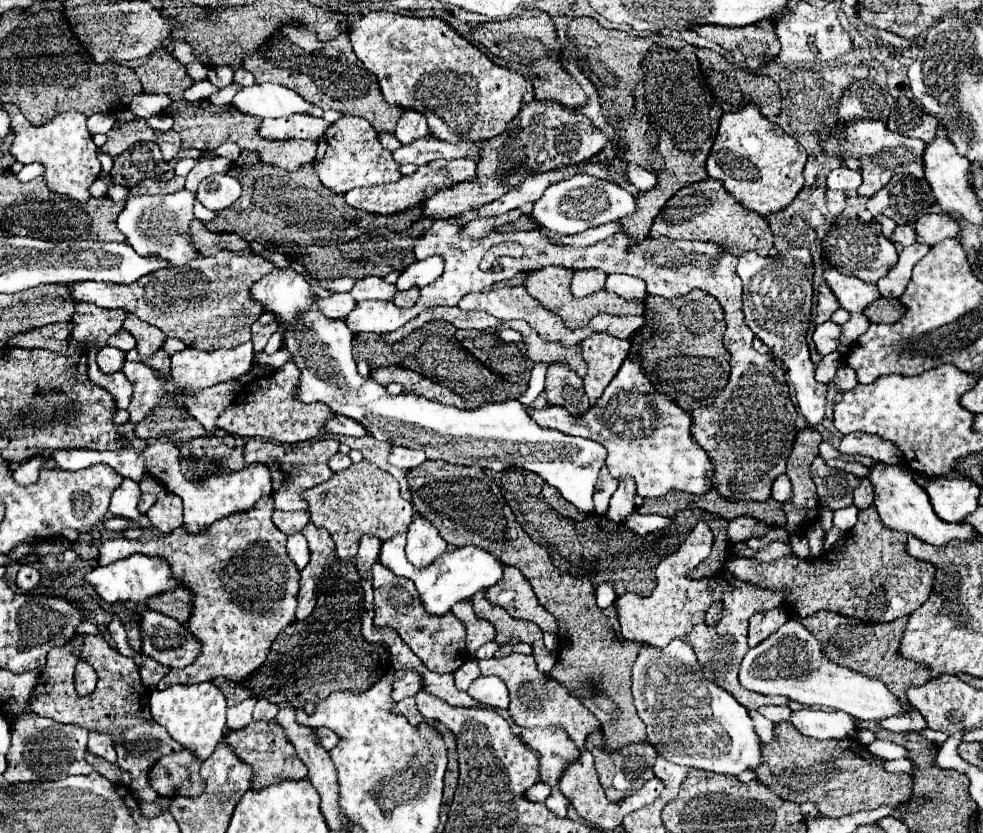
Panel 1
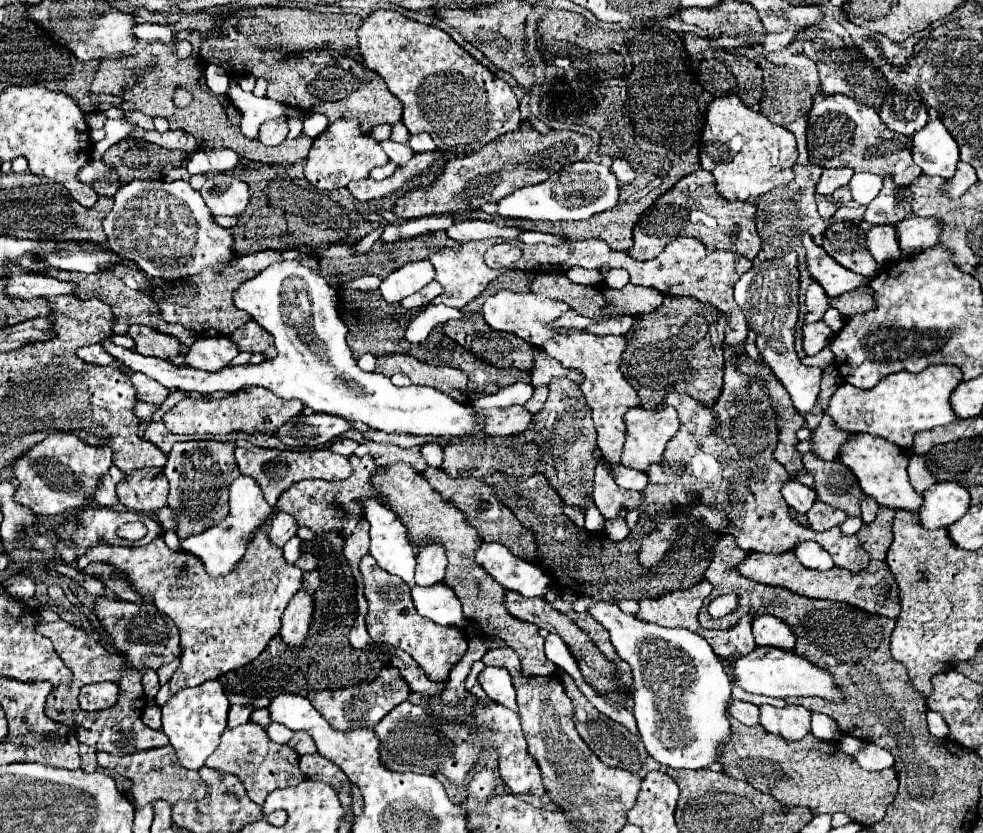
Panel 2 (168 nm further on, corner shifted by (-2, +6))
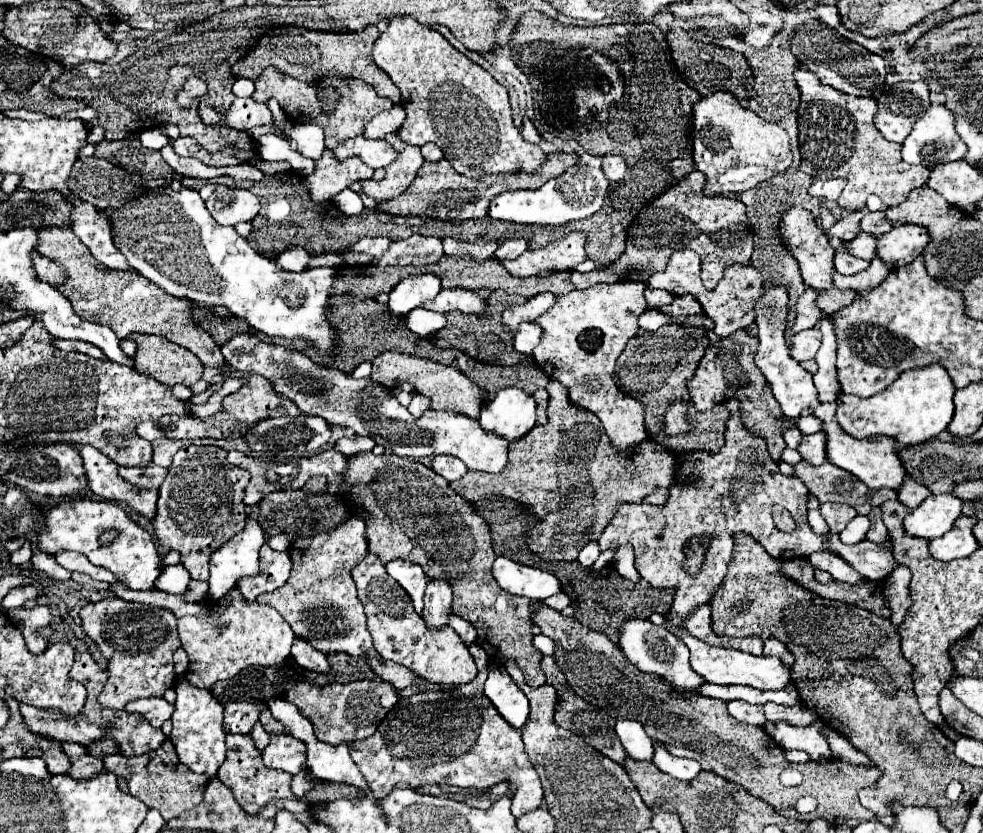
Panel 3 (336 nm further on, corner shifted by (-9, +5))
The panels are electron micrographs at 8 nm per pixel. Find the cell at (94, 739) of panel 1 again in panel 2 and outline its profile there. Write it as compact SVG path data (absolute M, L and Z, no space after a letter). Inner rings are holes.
M171 745L141 751L141 753L133 753L133 755L123 755L123 757L115 757L115 755L109 755L109 753L97 753L97 755L99 755L97 757L99 767L115 769L119 775L133 781L131 801L133 801L135 807L149 805L155 799L163 799L169 805L175 805L177 801L197 801L205 797L207 787L204 783L201 786L199 785L199 773L183 769L179 765L179 761L175 757L175 749L171 749Z

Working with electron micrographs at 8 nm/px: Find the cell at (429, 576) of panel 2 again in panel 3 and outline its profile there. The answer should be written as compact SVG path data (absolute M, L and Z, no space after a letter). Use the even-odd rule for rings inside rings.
M428 580L424 596L424 622L430 628L446 626L446 614L452 606L452 588L442 580Z

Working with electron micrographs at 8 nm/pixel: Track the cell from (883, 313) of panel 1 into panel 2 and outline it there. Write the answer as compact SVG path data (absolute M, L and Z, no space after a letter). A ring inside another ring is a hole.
M867 285L855 289L853 293L843 293L839 297L829 299L829 307L835 307L845 317L851 317L855 313L865 313L867 309L873 309L873 305L875 305L875 299Z

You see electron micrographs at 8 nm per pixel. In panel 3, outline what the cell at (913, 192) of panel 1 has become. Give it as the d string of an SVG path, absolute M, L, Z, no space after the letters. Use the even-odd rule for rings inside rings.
M876 210L876 212L868 212L862 222L860 222L860 230L862 232L868 232L868 234L874 234L874 236L882 236L886 232L892 230L894 224L890 224L890 220L886 218L884 210Z

